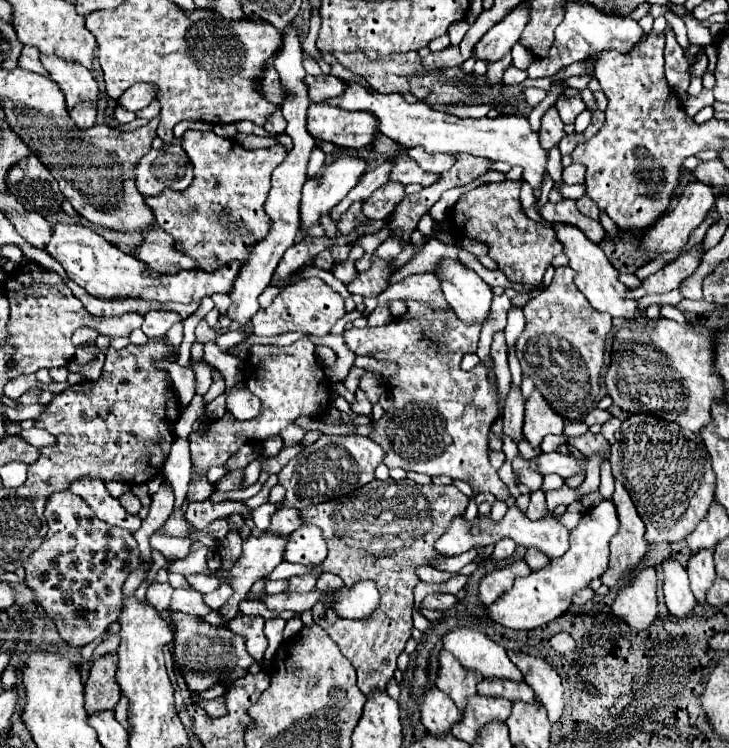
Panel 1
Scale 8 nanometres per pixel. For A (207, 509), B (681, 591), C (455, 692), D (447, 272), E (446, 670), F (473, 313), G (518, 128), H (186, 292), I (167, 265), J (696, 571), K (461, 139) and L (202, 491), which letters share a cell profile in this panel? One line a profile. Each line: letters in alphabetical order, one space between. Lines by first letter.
A
B
C E
D F
G K
H
I
J
L

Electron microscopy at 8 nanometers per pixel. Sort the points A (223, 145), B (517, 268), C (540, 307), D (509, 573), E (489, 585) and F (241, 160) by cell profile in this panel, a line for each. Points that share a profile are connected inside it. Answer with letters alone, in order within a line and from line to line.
A F
B
C
D E

